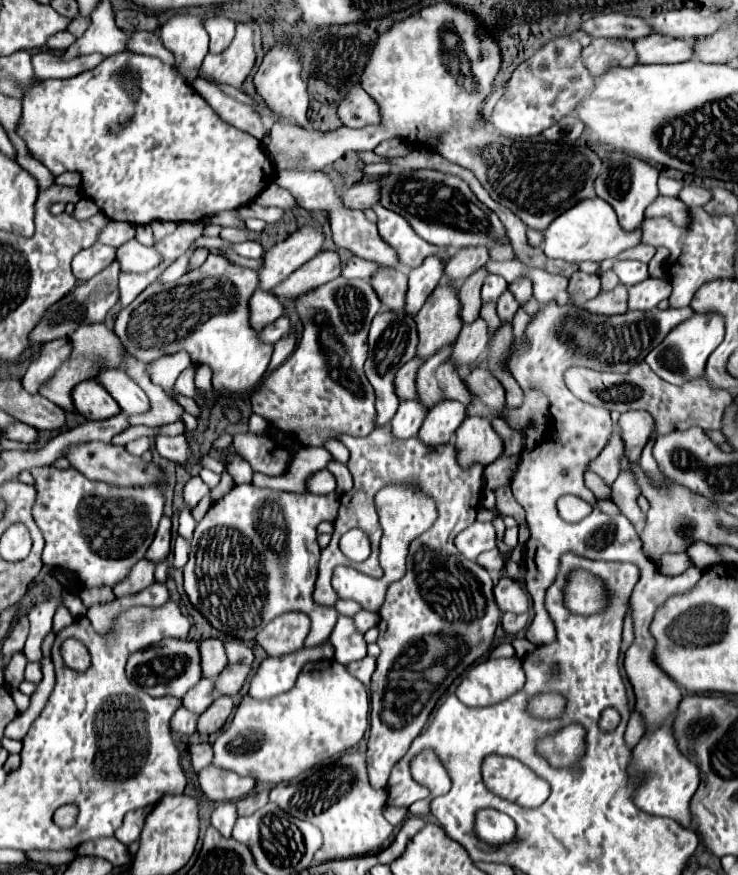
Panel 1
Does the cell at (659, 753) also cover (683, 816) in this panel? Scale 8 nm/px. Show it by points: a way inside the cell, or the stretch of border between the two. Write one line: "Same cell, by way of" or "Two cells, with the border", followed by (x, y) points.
Same cell, by way of (676, 806)

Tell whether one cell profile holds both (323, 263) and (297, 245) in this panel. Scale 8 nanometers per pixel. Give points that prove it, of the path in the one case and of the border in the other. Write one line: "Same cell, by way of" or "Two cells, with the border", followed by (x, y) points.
Two cells, with the border (273, 290), (279, 286), (279, 283), (288, 279), (289, 275), (298, 271), (299, 267), (302, 267), (309, 259), (314, 259), (315, 255), (324, 251)

